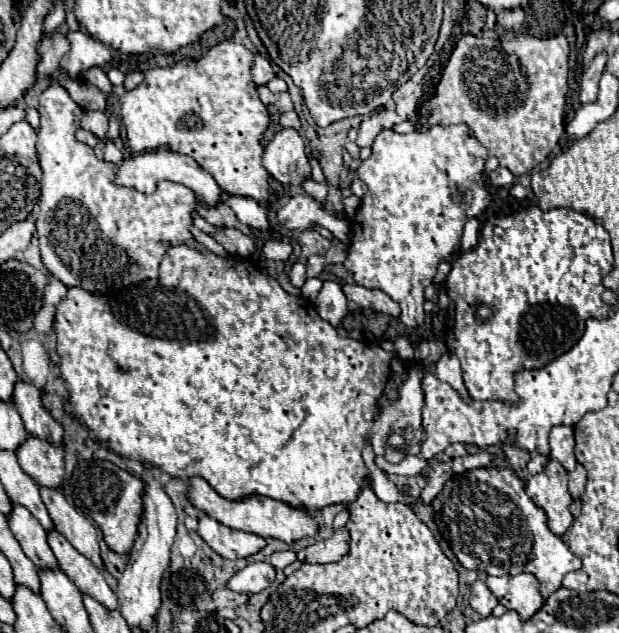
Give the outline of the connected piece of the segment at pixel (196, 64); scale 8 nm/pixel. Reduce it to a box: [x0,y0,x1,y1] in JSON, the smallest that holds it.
[121,41,269,203]

